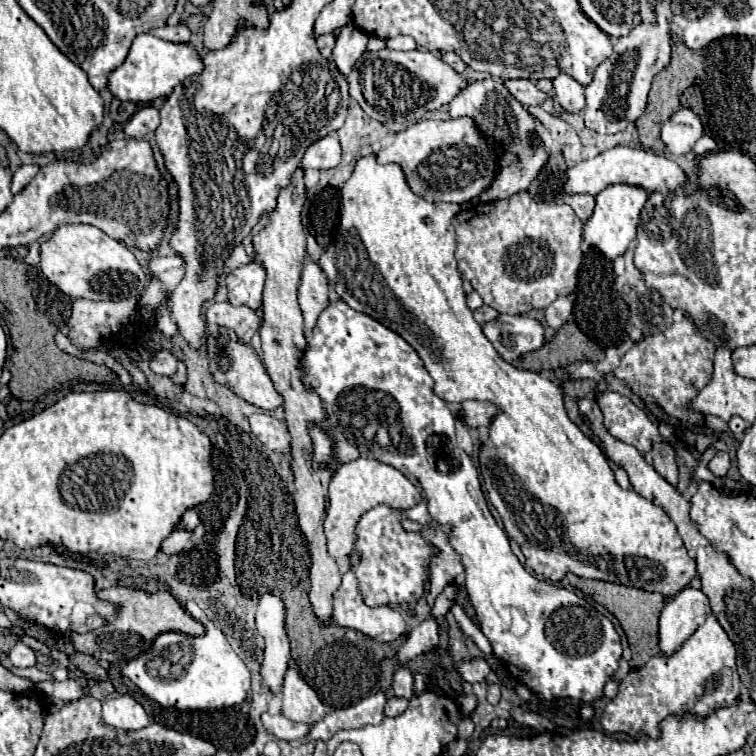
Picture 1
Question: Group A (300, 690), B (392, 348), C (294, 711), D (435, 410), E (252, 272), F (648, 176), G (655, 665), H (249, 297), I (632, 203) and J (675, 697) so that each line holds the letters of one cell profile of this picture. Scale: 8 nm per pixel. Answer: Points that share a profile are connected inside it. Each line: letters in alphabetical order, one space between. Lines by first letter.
A C
B D
E H
F
G J
I

